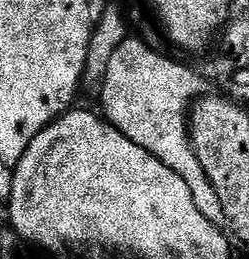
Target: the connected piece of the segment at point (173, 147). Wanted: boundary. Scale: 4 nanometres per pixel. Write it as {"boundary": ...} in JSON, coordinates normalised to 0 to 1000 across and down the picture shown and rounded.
{"boundary":[[[522,139],[502,151],[494,170],[478,170],[478,185],[462,185],[462,216],[446,216],[446,247],[430,247],[422,313],[402,336],[402,347],[410,344],[410,417],[402,413],[402,421],[430,467],[478,510],[494,510],[494,525],[510,525],[510,541],[526,541],[542,556],[558,556],[558,571],[606,587],[606,602],[622,602],[655,633],[671,633],[671,649],[687,649],[687,664],[703,664],[703,680],[719,680],[735,695],[735,710],[751,726],[767,726],[767,761],[783,768],[783,803],[799,803],[799,819],[815,819],[815,834],[831,834],[831,849],[847,849],[847,865],[900,876],[908,869],[904,807],[896,788],[880,788],[880,757],[863,741],[847,695],[831,695],[831,664],[815,664],[815,649],[799,633],[799,602],[783,602],[775,552],[759,529],[767,413],[827,359],[831,317],[811,290],[807,301],[767,259],[739,255],[735,243],[707,239],[703,228],[675,224],[671,212],[643,208],[631,193],[610,193],[590,166],[562,162],[546,139]]]}

